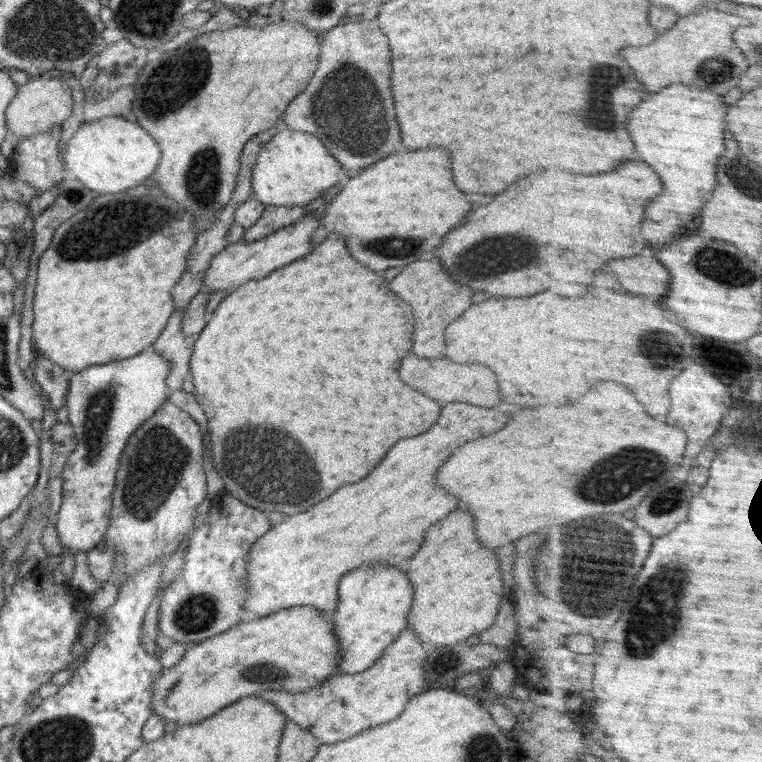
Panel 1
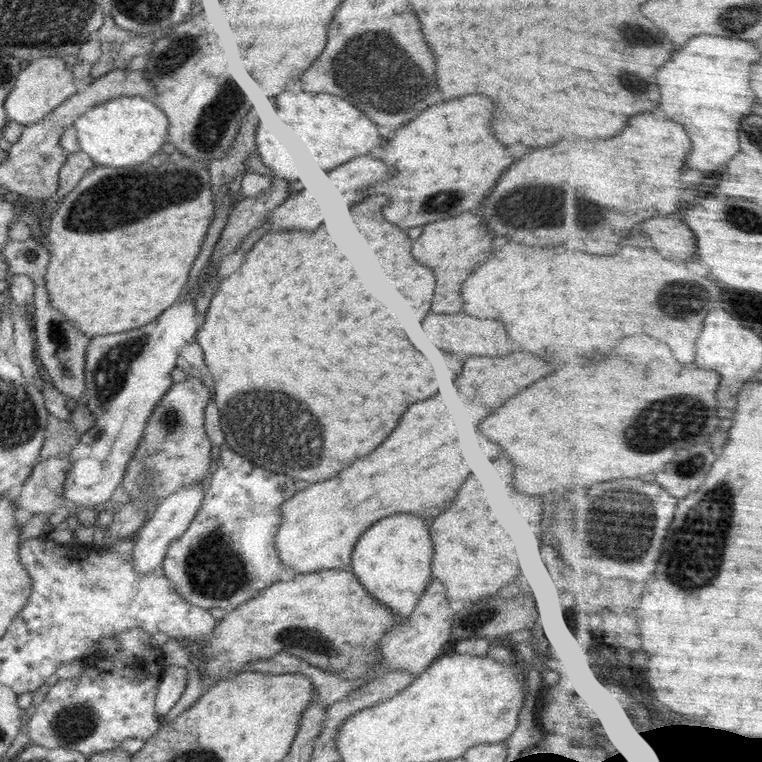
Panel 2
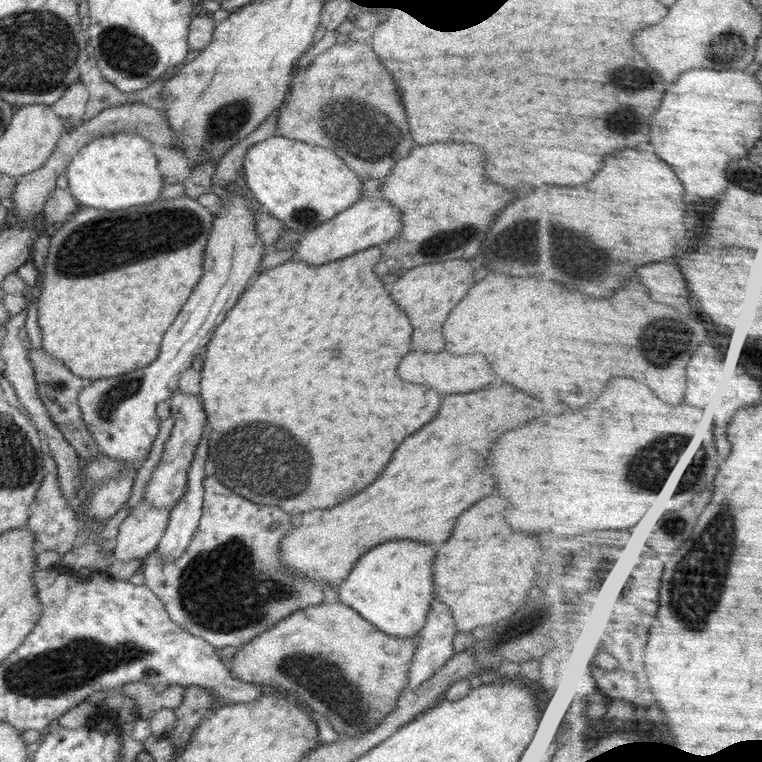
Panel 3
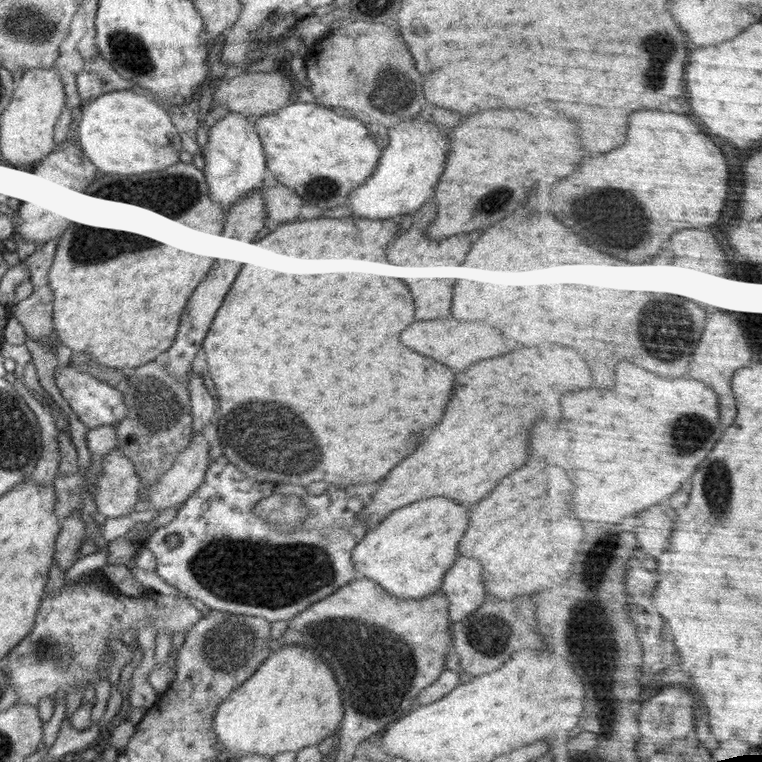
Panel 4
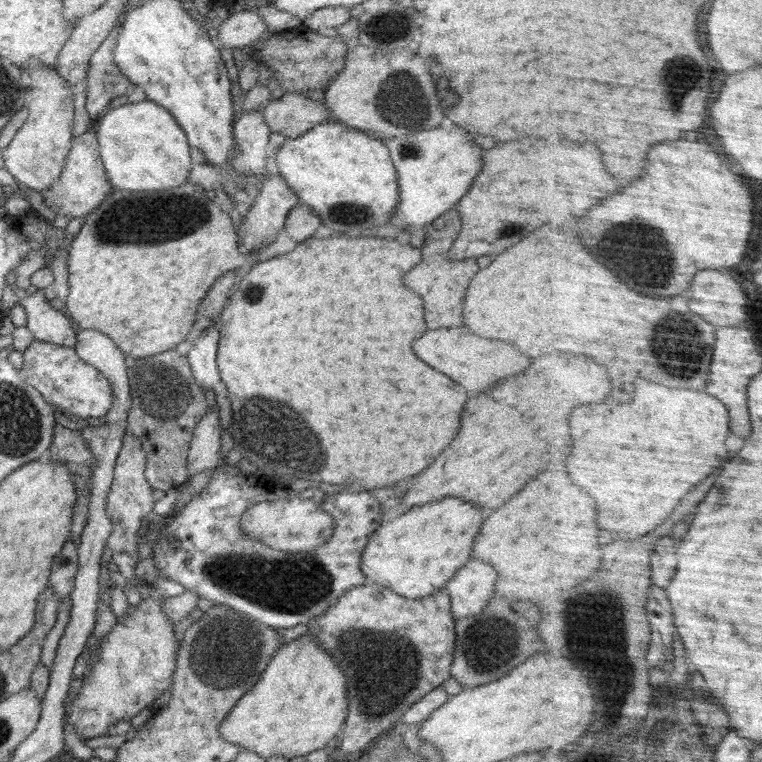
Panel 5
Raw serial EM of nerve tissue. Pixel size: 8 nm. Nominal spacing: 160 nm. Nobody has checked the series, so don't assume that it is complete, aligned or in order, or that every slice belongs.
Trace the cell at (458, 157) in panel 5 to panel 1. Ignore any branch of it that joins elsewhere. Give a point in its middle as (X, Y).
(239, 262)

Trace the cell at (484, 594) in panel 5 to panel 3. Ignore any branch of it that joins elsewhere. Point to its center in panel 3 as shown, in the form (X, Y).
(435, 647)

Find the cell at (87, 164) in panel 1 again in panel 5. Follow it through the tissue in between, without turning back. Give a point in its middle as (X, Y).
(143, 149)

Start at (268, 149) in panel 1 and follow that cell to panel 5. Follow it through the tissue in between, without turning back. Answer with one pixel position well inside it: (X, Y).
(349, 180)

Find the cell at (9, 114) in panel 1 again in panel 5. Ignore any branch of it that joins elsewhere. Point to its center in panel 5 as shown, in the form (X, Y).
(36, 158)

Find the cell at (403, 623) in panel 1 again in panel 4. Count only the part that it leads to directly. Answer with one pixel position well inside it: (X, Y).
(407, 554)

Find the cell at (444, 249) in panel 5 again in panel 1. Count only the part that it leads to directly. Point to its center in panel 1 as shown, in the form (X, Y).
(438, 301)

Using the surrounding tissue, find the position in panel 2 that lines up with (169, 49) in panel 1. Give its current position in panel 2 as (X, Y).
(168, 21)

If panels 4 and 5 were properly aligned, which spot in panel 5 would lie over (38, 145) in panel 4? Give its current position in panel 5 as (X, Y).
(50, 159)

